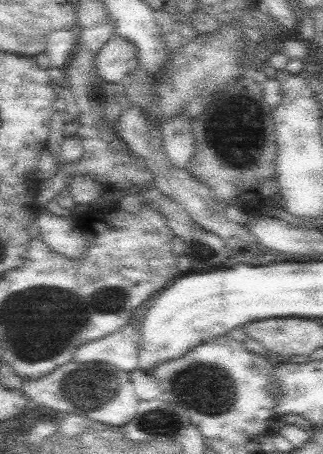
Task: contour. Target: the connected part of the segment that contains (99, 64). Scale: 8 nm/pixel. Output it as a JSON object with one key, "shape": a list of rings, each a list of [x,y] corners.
{"shape":[[[110,38],[96,56],[96,69],[108,83],[121,87],[124,77],[131,76],[139,66],[136,44],[126,38]]]}

